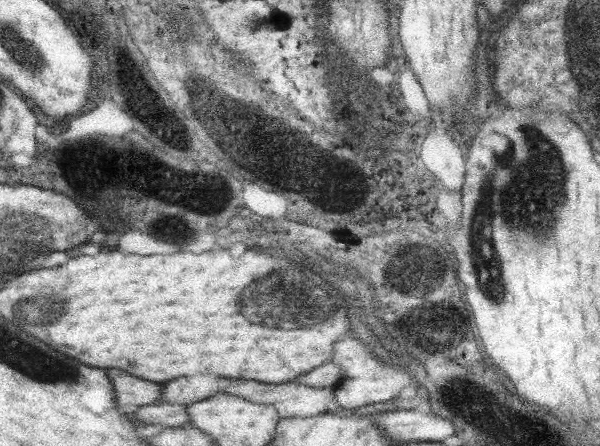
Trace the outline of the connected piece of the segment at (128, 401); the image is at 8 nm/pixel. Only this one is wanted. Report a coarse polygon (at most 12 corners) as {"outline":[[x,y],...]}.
{"outline":[[108,368],[119,406],[159,402],[163,384]]}

